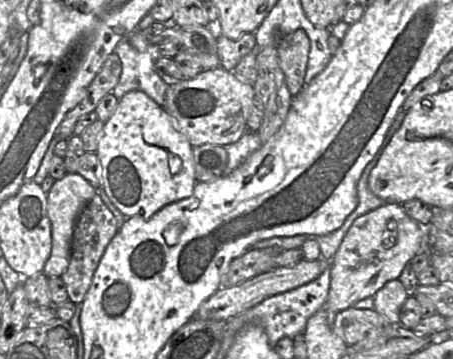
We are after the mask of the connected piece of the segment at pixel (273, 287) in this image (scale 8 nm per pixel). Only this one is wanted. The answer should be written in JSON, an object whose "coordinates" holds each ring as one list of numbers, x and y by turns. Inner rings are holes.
{"coordinates":[[303,258,293,266,278,267,272,271,246,280,241,284,228,288,220,288,200,305,196,313,196,318,214,321,230,319,261,303,270,296,292,290,315,280,329,267,330,261,326,261,322,258,314,261,305,260]]}

